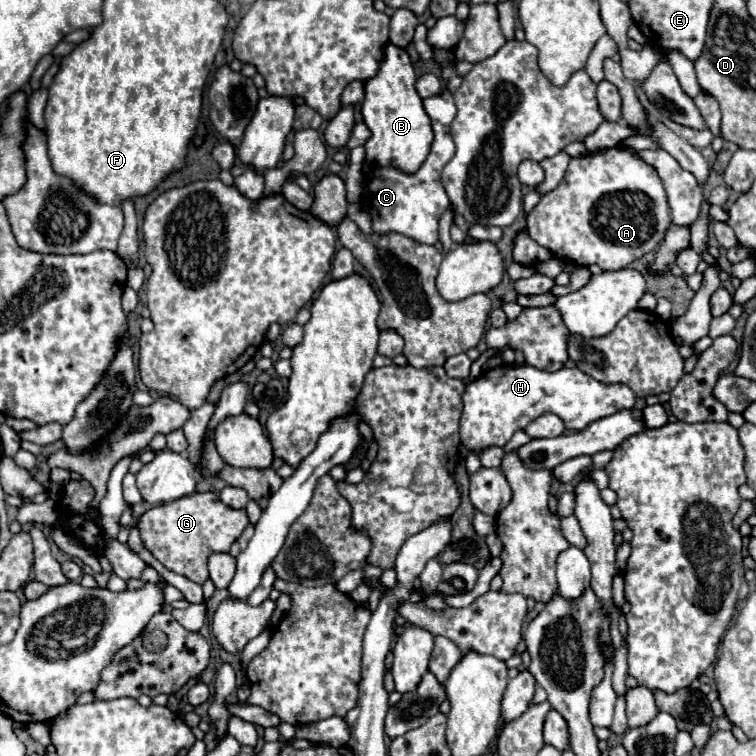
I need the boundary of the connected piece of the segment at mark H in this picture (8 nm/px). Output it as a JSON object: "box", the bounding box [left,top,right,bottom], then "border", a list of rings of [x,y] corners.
{"box":[460,365,636,453],"border":[[[498,365],[494,369],[486,369],[478,379],[466,385],[464,397],[464,413],[460,419],[460,439],[468,451],[482,453],[488,447],[504,447],[510,437],[518,429],[526,429],[530,421],[544,413],[556,413],[566,429],[580,431],[586,425],[614,415],[620,409],[632,409],[636,403],[636,395],[630,387],[616,383],[604,385],[578,367],[574,369],[558,369],[558,371],[542,371],[532,369],[532,365]]]}

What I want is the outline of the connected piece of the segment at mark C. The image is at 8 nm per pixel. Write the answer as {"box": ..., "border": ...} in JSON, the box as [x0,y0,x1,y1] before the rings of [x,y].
{"box":[362,91,456,245],"border":[[[442,91],[436,97],[428,97],[422,103],[432,121],[432,129],[434,129],[434,141],[432,141],[432,149],[430,149],[426,161],[422,163],[422,167],[416,173],[404,173],[396,167],[376,165],[366,183],[366,193],[362,197],[362,205],[366,207],[370,219],[372,219],[374,233],[378,233],[378,235],[400,233],[400,235],[406,235],[424,245],[436,245],[440,215],[448,209],[452,209],[456,215],[456,207],[448,199],[444,185],[442,185],[442,169],[454,157],[454,151],[456,151],[452,135],[450,135],[450,123],[456,117],[456,105],[454,105],[452,93],[448,93],[448,91]]]}

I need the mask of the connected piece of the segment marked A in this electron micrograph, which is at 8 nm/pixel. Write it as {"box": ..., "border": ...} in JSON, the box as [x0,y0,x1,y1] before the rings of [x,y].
{"box":[528,147,670,271],"border":[[[610,147],[570,159],[558,187],[528,213],[528,233],[558,259],[616,271],[656,251],[670,227],[670,205],[658,171],[628,147]]]}

